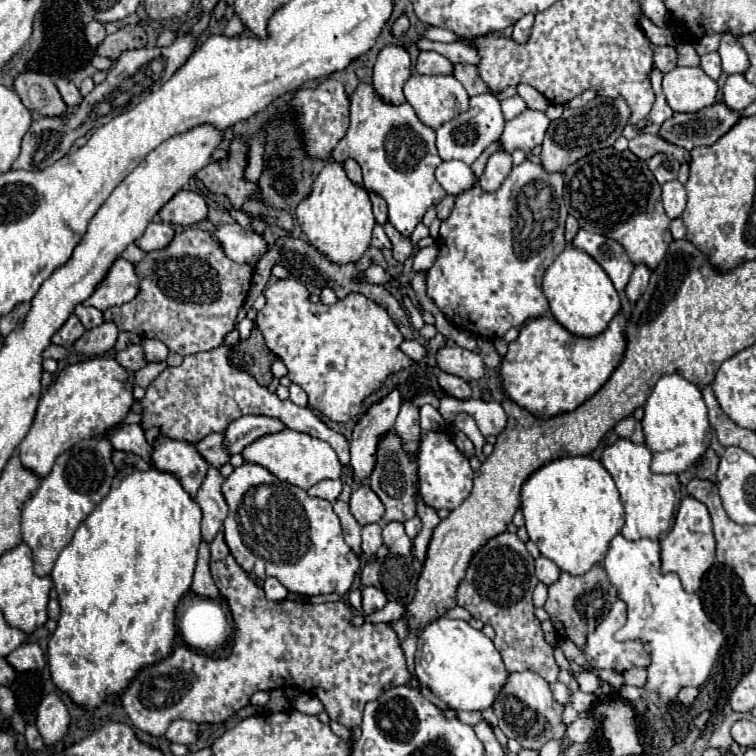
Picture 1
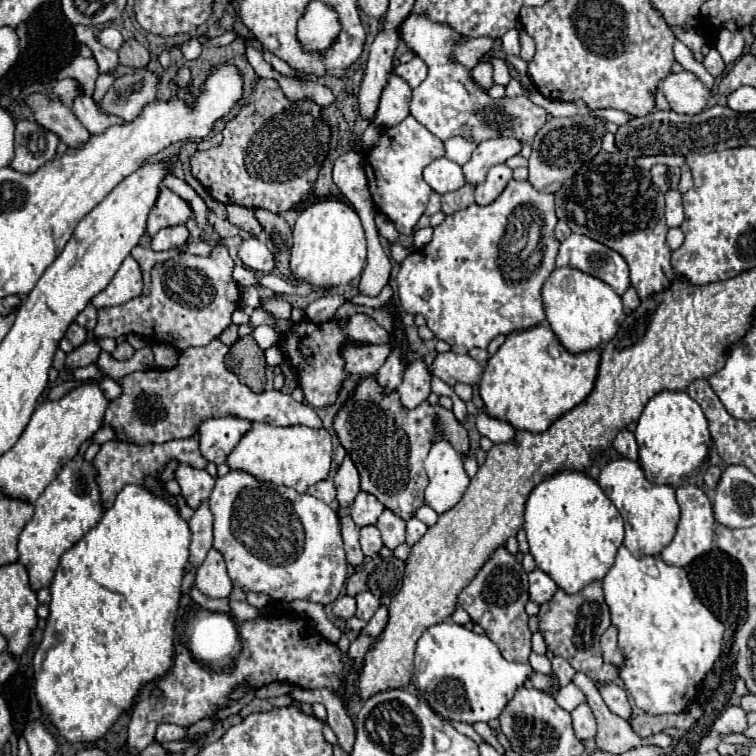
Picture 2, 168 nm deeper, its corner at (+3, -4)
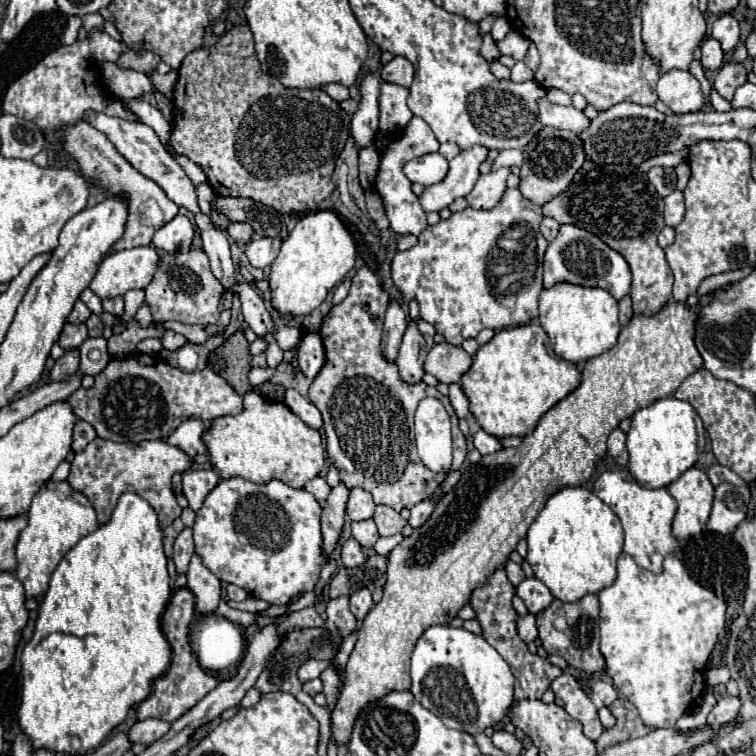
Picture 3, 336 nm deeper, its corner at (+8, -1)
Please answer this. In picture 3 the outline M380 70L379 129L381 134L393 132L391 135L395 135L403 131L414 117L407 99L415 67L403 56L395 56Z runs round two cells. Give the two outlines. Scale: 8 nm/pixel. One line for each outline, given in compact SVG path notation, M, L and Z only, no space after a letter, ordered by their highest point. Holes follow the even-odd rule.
M395 56L393 60L382 65L381 81L390 82L409 89L415 76L415 67L403 56Z
M381 81L379 95L379 129L381 134L403 131L413 119L413 112L407 105L409 89L390 82Z

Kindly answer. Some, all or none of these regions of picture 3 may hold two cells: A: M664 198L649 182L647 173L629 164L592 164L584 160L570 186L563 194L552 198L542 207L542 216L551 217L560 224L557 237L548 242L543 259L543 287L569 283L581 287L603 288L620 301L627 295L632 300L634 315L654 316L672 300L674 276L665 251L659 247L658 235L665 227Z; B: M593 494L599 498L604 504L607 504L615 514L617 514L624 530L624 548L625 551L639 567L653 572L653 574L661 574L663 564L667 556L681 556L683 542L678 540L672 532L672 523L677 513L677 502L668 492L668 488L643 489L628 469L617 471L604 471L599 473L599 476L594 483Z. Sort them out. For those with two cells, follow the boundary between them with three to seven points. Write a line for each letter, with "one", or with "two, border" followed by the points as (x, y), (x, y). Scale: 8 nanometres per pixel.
A: two, border (560, 225), (578, 225), (612, 247), (625, 260), (631, 272), (630, 294)
B: one

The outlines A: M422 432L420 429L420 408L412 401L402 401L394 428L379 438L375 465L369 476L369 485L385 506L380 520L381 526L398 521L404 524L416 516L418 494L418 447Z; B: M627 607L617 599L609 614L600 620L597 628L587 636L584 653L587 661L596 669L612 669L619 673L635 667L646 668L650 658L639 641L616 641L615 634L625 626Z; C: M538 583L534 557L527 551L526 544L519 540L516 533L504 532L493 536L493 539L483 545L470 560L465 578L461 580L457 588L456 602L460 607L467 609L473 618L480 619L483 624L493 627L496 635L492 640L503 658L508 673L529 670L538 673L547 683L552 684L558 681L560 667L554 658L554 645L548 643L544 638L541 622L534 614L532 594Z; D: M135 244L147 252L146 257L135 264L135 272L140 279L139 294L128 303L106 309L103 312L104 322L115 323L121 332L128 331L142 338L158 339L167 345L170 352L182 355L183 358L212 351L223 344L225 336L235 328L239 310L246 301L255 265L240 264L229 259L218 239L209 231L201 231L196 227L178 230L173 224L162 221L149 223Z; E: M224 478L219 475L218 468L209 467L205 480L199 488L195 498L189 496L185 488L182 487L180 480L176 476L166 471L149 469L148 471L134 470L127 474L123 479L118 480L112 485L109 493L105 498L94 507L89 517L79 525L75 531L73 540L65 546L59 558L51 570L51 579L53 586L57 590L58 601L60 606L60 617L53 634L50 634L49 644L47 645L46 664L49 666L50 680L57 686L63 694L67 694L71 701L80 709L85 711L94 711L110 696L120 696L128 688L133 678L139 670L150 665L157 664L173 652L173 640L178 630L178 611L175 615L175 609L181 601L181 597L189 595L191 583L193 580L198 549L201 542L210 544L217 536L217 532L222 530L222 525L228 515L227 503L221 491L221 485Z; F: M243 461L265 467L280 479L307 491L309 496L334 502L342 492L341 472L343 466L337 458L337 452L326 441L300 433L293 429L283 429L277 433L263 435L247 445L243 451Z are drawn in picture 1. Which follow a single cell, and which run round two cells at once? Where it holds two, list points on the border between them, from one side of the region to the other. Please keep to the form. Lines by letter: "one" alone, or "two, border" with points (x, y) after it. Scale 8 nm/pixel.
A: two, border (394, 428), (405, 450), (410, 454), (416, 453)
B: one
C: one
D: two, border (178, 230), (173, 235), (172, 241), (166, 246), (147, 252)
E: two, border (194, 498), (201, 514), (199, 526), (202, 541)
F: two, border (339, 479), (324, 478), (313, 484), (307, 491)

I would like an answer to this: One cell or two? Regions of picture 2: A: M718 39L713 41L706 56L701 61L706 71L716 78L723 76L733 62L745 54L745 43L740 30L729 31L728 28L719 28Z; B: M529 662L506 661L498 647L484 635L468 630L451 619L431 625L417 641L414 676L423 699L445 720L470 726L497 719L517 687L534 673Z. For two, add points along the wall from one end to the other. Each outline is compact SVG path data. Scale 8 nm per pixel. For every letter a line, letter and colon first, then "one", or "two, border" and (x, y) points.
A: two, border (712, 44), (721, 56), (727, 67)
B: one

